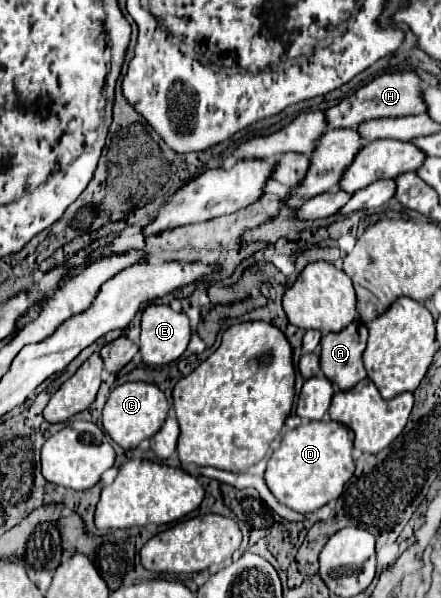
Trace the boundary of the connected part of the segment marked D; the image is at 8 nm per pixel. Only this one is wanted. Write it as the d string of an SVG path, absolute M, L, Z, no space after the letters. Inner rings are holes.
M306 421L288 431L280 447L268 459L264 473L268 489L282 505L296 513L312 513L324 507L328 501L340 497L344 483L354 473L352 441L352 429L336 421Z

